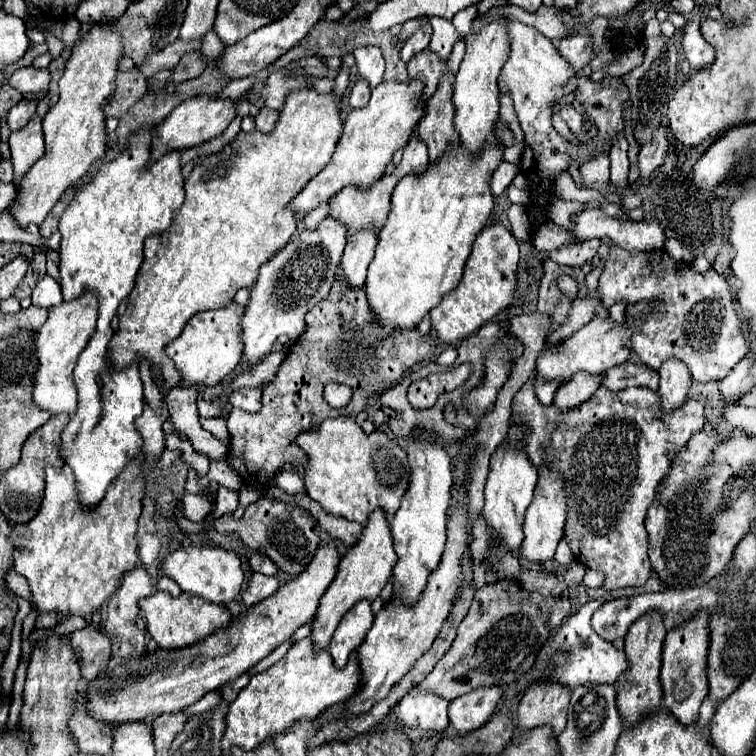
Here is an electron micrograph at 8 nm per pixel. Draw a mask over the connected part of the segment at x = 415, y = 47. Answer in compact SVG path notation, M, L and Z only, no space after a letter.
M430 24L418 28L418 30L404 42L404 46L402 46L402 50L400 50L402 60L408 62L414 54L418 54L418 52L422 52L424 48L428 48L430 36L432 36L432 26L430 26Z

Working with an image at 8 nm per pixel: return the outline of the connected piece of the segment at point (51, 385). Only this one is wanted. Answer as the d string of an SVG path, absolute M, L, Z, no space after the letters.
M88 292L72 302L62 302L48 310L46 324L38 330L36 338L36 356L40 360L40 368L36 372L36 386L34 386L34 404L42 410L50 410L52 414L74 414L78 406L78 394L72 378L72 370L76 360L92 334L96 332L96 318L98 318L98 302L96 294Z

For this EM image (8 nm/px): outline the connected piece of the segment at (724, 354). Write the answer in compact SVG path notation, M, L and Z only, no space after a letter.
M610 244L610 256L606 260L608 266L604 266L604 272L598 280L598 292L604 300L604 306L610 308L618 300L626 300L628 304L636 304L638 300L646 302L656 302L656 298L662 298L662 304L652 304L654 314L650 316L636 316L636 332L632 336L632 348L636 356L648 364L650 368L658 370L660 364L666 358L678 358L686 362L692 370L692 380L694 382L712 382L712 380L722 380L750 350L750 340L740 328L740 316L734 310L732 304L732 292L726 280L710 268L708 272L698 272L686 262L674 260L668 252L628 252L616 244Z

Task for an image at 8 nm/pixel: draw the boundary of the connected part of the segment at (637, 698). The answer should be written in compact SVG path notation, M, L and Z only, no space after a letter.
M658 610L646 612L638 618L626 634L626 656L630 668L614 682L618 694L618 710L628 724L640 722L648 712L654 712L662 704L662 684L660 684L660 666L662 666L662 644L666 638L666 628Z

